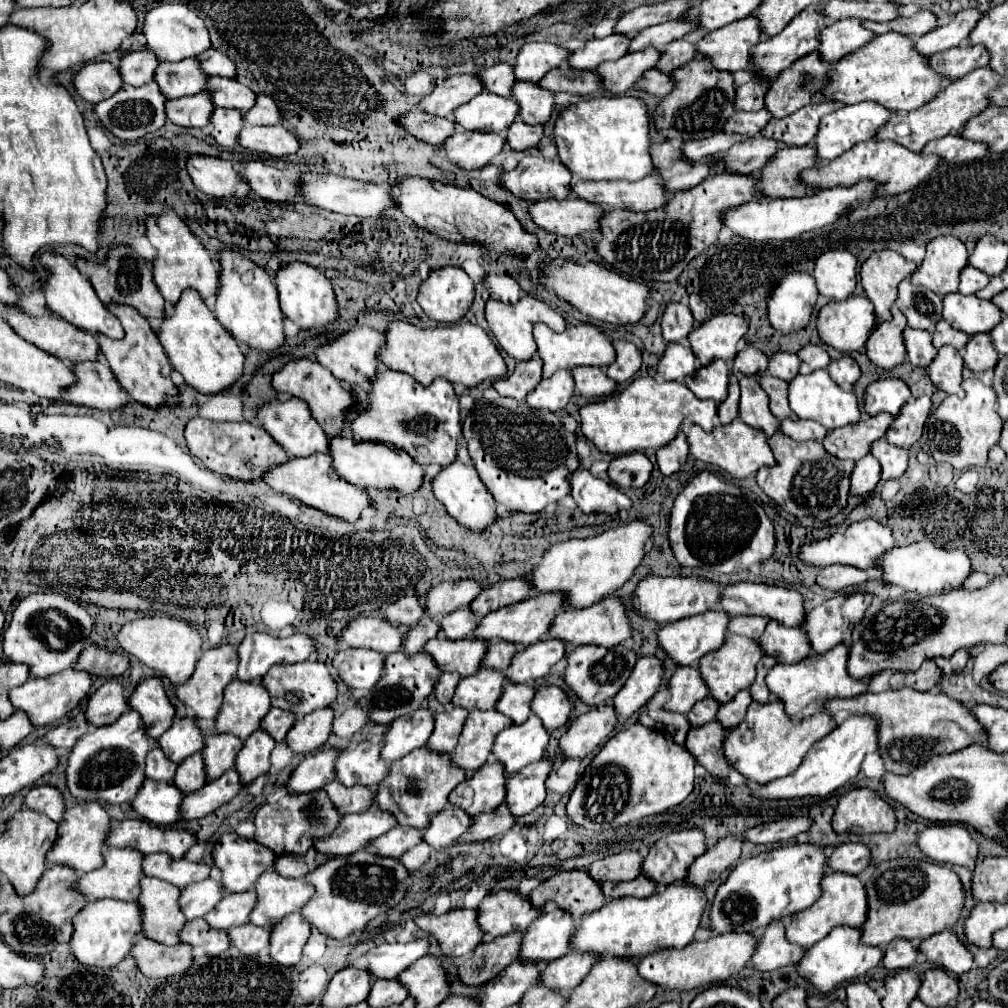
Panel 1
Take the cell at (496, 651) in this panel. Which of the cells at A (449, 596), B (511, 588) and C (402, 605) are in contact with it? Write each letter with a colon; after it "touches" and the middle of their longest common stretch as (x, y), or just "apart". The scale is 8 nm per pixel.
A: apart
B: apart
C: apart

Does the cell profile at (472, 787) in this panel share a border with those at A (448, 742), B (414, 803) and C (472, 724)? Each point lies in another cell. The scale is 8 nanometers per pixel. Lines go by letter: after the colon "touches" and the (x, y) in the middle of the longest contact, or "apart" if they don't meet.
A: apart
B: touches (457, 785)
C: touches (482, 765)

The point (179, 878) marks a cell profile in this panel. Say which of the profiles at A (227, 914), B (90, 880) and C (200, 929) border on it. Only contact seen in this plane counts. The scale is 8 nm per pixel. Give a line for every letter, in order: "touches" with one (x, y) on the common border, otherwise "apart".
A: apart
B: touches (142, 865)
C: apart

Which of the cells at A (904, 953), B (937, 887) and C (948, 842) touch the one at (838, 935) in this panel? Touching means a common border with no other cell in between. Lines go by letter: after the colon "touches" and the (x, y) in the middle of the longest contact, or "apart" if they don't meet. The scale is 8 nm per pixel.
A: touches (883, 955)
B: touches (867, 943)
C: apart

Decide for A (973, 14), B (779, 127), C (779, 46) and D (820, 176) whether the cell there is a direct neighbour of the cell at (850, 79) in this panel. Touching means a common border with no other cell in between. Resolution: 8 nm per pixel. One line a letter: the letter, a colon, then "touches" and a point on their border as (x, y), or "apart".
A: touches (917, 50)
B: touches (832, 100)
C: apart
D: apart

